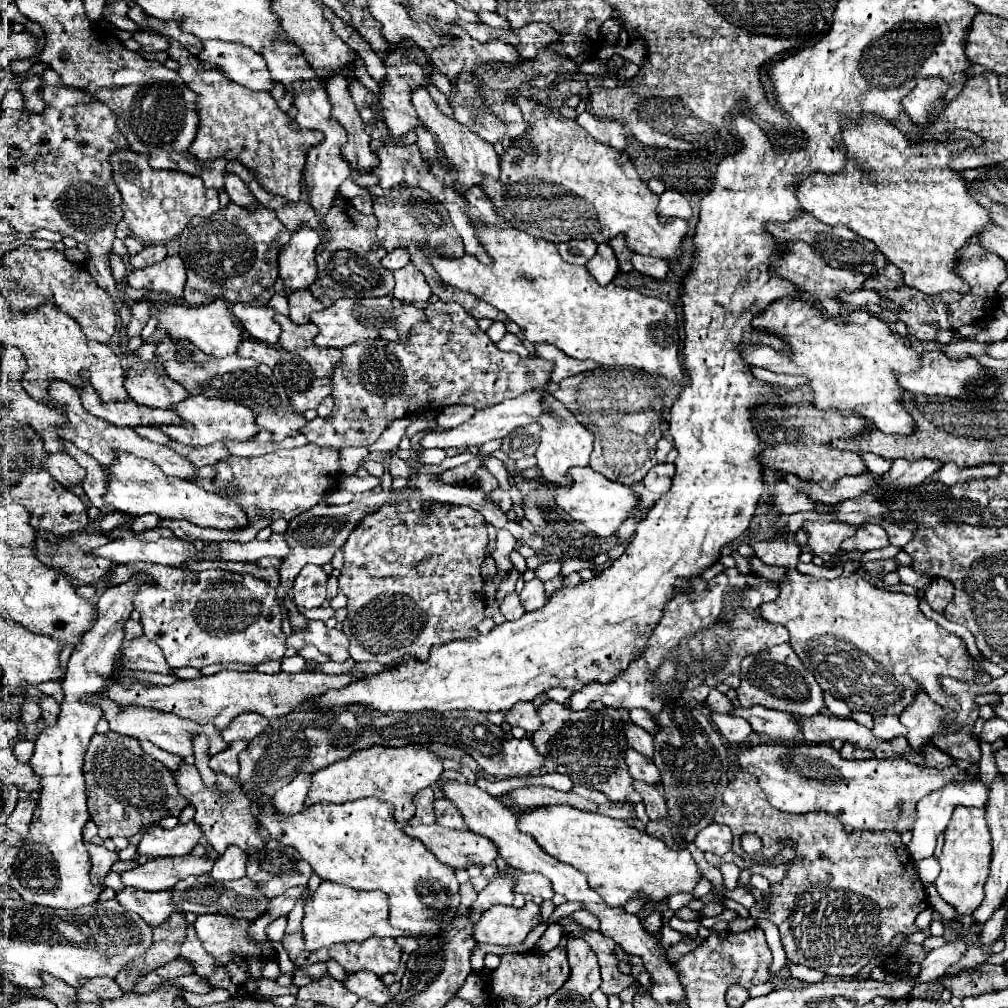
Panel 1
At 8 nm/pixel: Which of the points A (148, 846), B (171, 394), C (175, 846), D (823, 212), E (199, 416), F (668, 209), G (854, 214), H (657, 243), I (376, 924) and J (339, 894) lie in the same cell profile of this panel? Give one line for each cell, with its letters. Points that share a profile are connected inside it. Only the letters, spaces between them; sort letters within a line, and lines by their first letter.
A C
B
D G
E
F
H
I J

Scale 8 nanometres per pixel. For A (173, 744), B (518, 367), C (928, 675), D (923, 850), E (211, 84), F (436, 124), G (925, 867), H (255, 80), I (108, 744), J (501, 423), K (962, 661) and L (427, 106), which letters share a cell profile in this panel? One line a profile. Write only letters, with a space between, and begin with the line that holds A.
A
B
C K
D
E
F L
G
H
I
J

